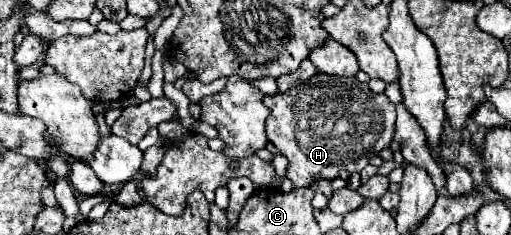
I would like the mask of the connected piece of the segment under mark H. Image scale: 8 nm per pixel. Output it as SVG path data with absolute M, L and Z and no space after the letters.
M316 74L294 90L266 96L264 104L270 108L268 140L288 158L288 178L294 186L310 186L316 178L332 180L342 170L360 172L394 138L396 106L356 78Z

